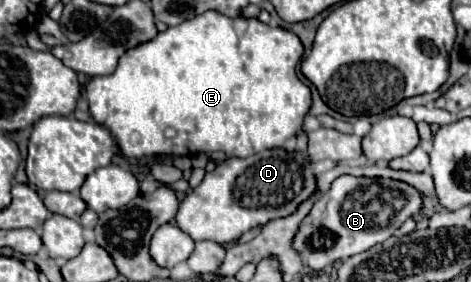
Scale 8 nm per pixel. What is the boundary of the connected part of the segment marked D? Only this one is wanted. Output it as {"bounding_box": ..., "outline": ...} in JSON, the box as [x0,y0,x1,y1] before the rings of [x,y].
{"bounding_box":[175,148,315,244],"outline":[[[283,148],[263,150],[249,158],[227,158],[213,172],[207,172],[203,182],[181,202],[175,220],[193,240],[229,244],[257,224],[267,224],[269,220],[293,214],[313,192],[315,176],[307,156],[303,164],[303,154],[299,152]]]}

